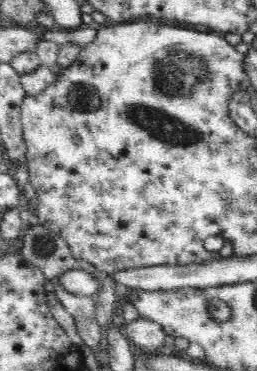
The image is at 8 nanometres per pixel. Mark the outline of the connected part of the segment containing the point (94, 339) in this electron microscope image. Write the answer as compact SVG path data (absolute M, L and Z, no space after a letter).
M55 275L51 282L53 282L54 292L58 300L73 316L76 330L84 344L90 347L93 352L99 352L101 350L102 331L95 317L96 307L93 297L79 296L67 291L61 283L61 275Z

